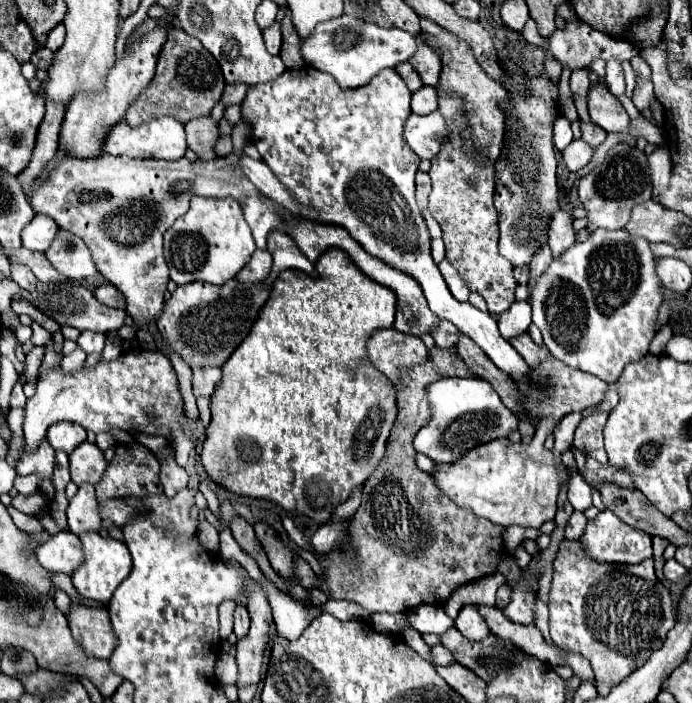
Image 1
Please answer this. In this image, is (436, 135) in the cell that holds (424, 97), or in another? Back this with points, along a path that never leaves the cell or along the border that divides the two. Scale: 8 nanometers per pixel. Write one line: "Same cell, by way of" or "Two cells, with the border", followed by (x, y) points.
Two cells, with the border (412, 113), (427, 115), (438, 109)

